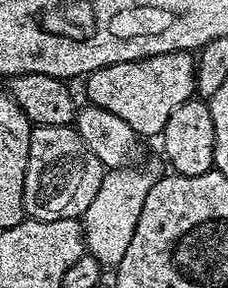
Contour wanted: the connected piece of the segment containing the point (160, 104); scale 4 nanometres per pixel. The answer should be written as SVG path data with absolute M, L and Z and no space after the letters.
M170 52L98 68L85 80L87 96L91 99L88 101L94 107L109 110L109 114L117 114L121 122L135 131L136 137L158 137L165 122L169 122L169 114L196 95L195 62L196 57L191 52Z

